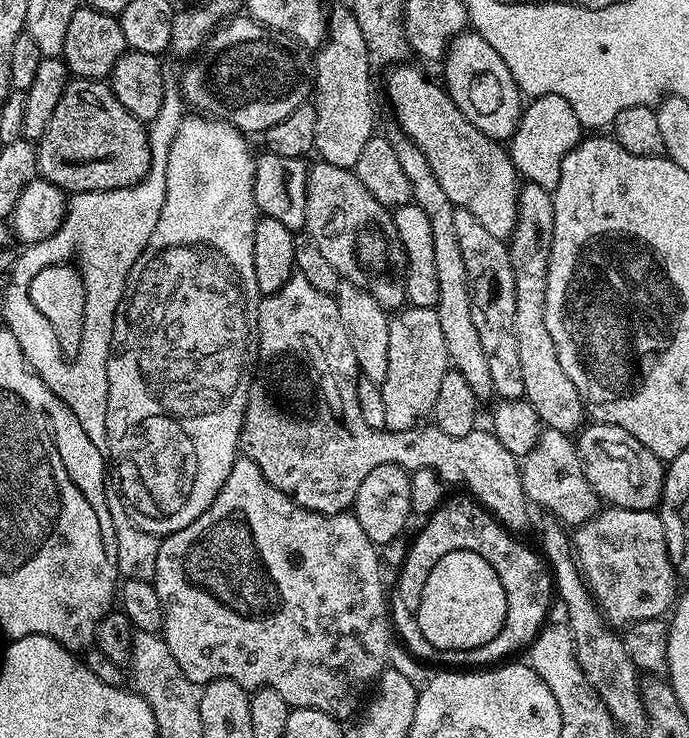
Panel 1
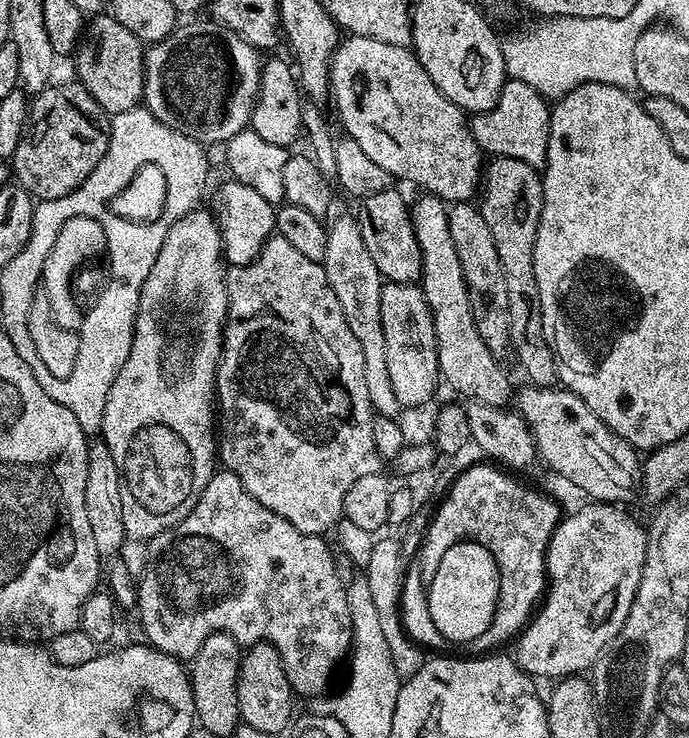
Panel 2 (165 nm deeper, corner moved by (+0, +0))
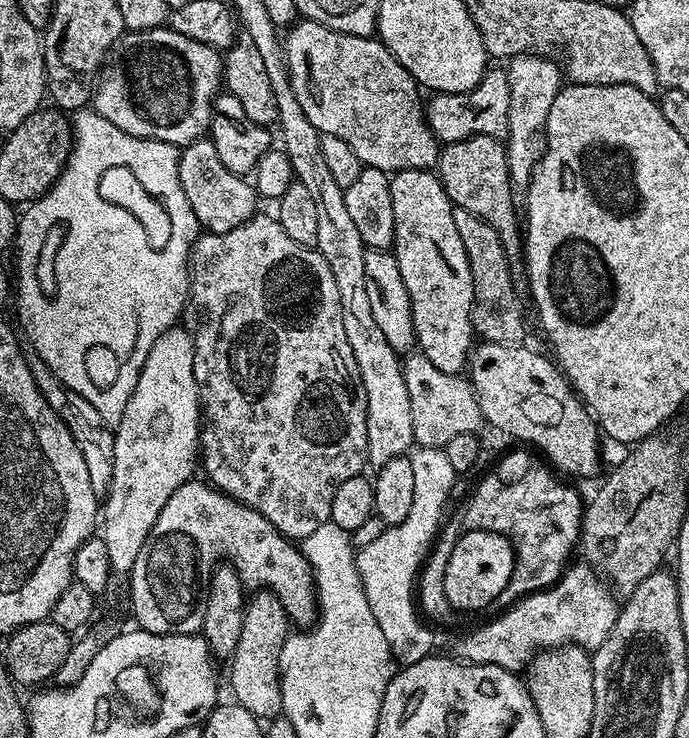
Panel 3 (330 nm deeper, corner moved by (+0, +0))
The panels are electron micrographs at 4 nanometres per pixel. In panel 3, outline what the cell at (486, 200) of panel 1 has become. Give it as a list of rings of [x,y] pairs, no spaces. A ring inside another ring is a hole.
[[[301,19],[299,22],[293,23],[291,27],[287,29],[287,32],[283,37],[282,43],[284,46],[284,54],[288,62],[288,77],[292,83],[294,98],[298,98],[298,106],[302,106],[302,111],[306,114],[306,118],[310,118],[310,122],[319,132],[322,134],[334,134],[338,138],[342,138],[342,142],[346,142],[350,146],[350,150],[354,150],[354,154],[358,154],[361,165],[370,168],[377,168],[389,174],[395,174],[407,168],[435,169],[436,162],[440,158],[441,145],[438,143],[436,135],[432,133],[428,125],[426,119],[426,104],[422,96],[420,100],[422,89],[420,85],[416,83],[415,78],[394,58],[394,54],[390,54],[390,50],[385,44],[381,44],[379,39],[376,38],[347,36],[345,32],[335,32],[326,26],[322,26],[318,22],[306,19]]]

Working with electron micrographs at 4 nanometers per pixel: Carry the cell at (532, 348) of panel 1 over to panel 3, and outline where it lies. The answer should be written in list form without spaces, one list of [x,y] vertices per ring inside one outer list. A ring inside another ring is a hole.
[[[471,136],[453,144],[445,144],[441,147],[435,171],[455,207],[470,210],[470,214],[482,218],[494,226],[494,230],[498,230],[498,238],[502,238],[513,277],[523,277],[526,265],[522,230],[514,223],[514,189],[509,178],[507,147],[495,136]]]

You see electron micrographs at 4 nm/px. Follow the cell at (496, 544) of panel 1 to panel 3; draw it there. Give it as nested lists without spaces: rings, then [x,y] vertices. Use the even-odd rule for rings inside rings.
[[[508,452],[501,464],[496,464],[476,484],[468,505],[464,508],[465,529],[490,530],[508,538],[512,549],[516,552],[516,561],[510,582],[506,582],[506,590],[502,590],[500,605],[509,608],[524,596],[531,596],[533,592],[542,592],[552,587],[564,574],[568,555],[577,547],[581,534],[581,517],[584,514],[585,505],[580,502],[580,496],[563,479],[558,478],[557,473],[543,459],[531,456],[528,452]]]

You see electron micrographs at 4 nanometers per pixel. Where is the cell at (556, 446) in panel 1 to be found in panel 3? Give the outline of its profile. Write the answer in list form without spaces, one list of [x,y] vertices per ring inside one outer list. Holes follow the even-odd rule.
[[[408,354],[403,357],[402,360],[404,366],[404,377],[406,378],[406,391],[410,393],[410,410],[414,414],[414,441],[421,448],[444,448],[450,442],[452,436],[458,434],[476,434],[481,430],[480,427],[485,427],[486,421],[483,414],[480,413],[480,407],[478,406],[478,398],[474,394],[471,383],[463,375],[460,374],[446,374],[442,370],[438,370],[434,366],[434,362],[430,362],[430,358],[426,358],[422,354]]]

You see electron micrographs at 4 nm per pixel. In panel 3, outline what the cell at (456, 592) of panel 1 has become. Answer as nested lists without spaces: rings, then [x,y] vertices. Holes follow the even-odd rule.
[[[471,530],[461,531],[461,536],[457,538],[456,544],[453,543],[449,550],[449,561],[446,562],[445,572],[445,590],[446,598],[457,613],[459,612],[476,612],[479,608],[487,609],[506,590],[506,582],[510,582],[514,562],[516,561],[516,552],[512,549],[512,544],[506,536],[491,532],[490,530]]]

